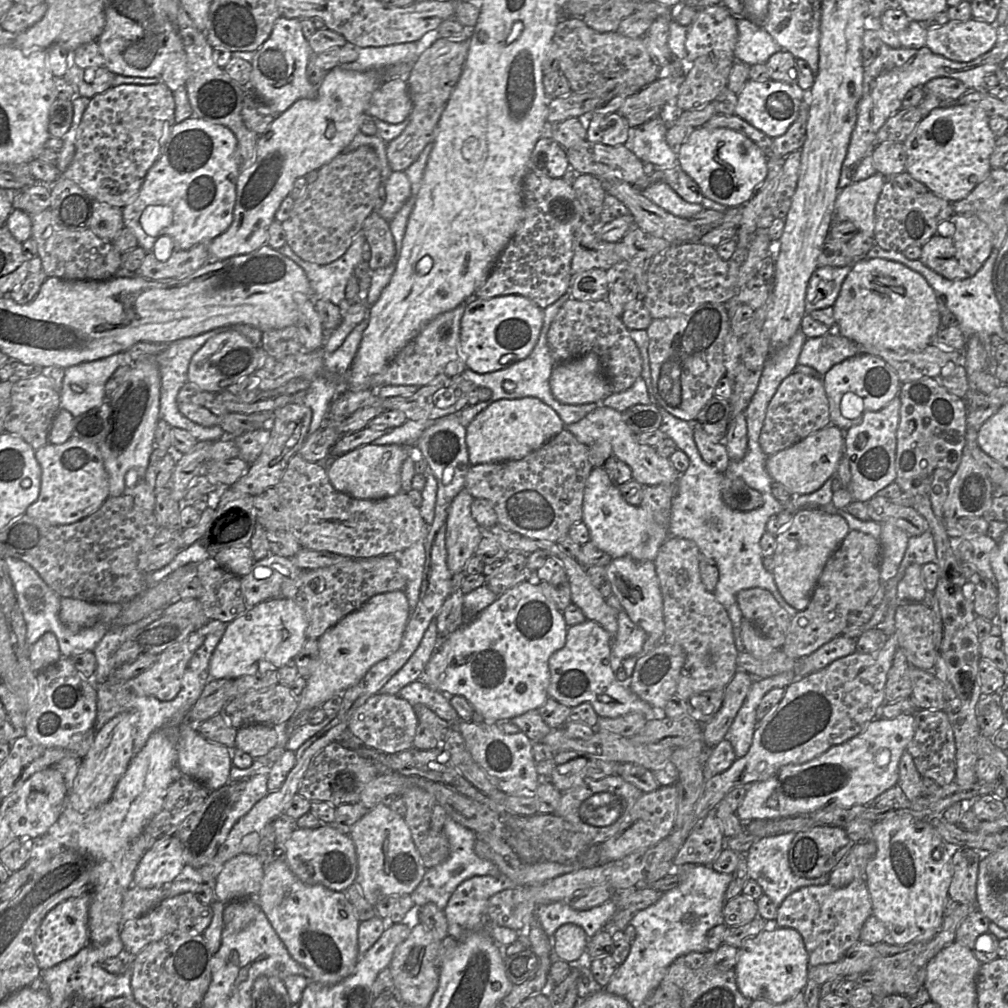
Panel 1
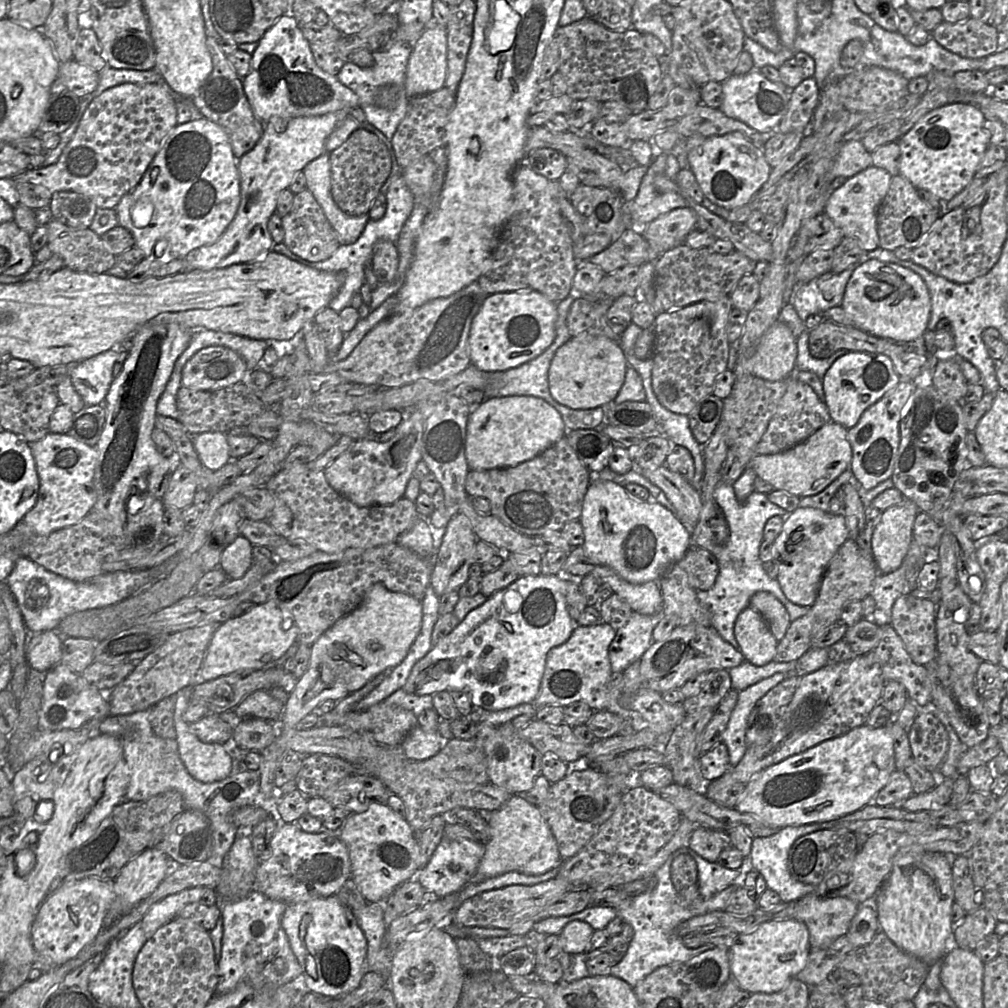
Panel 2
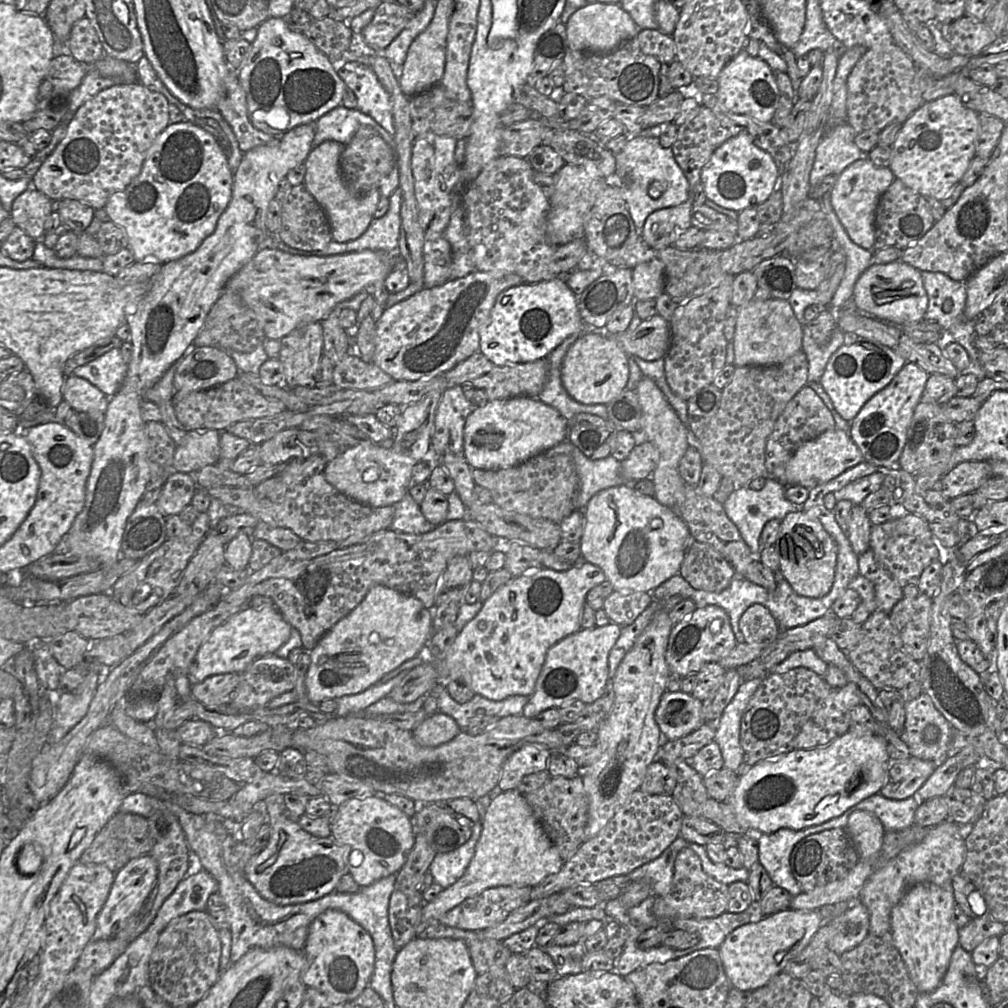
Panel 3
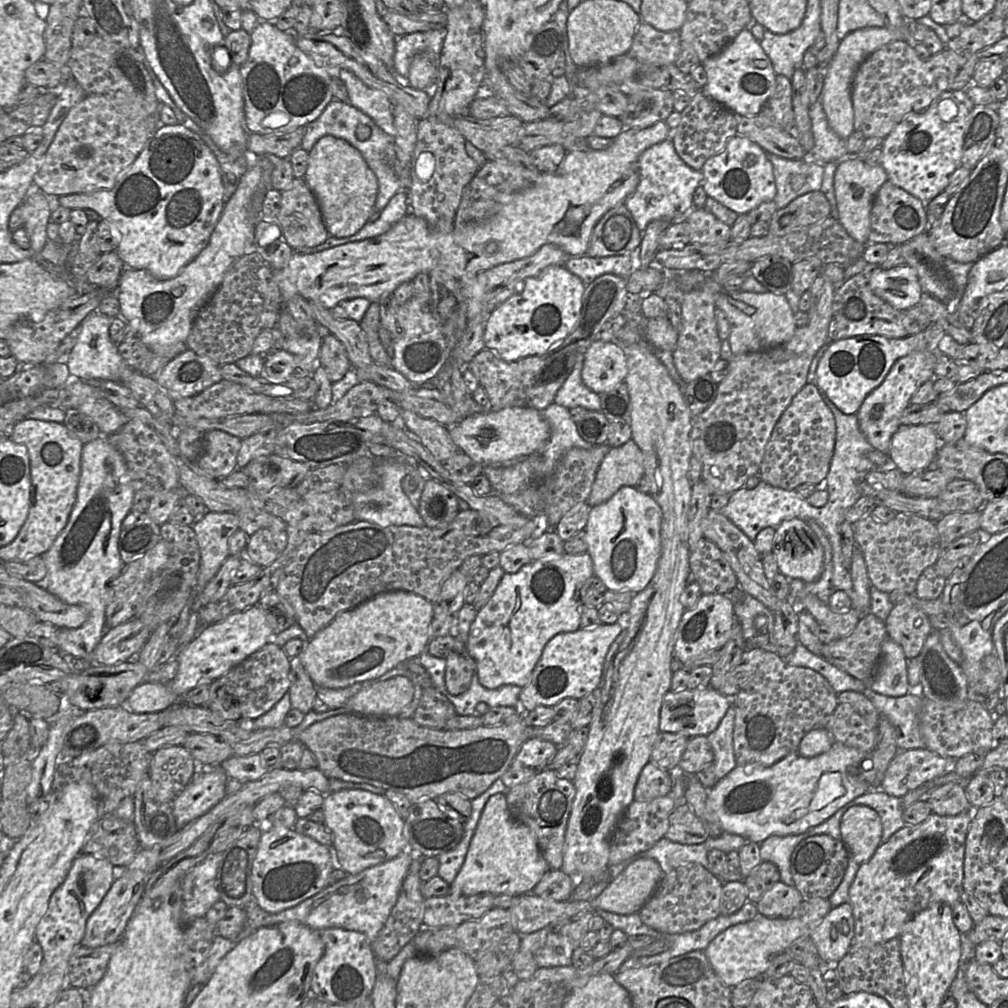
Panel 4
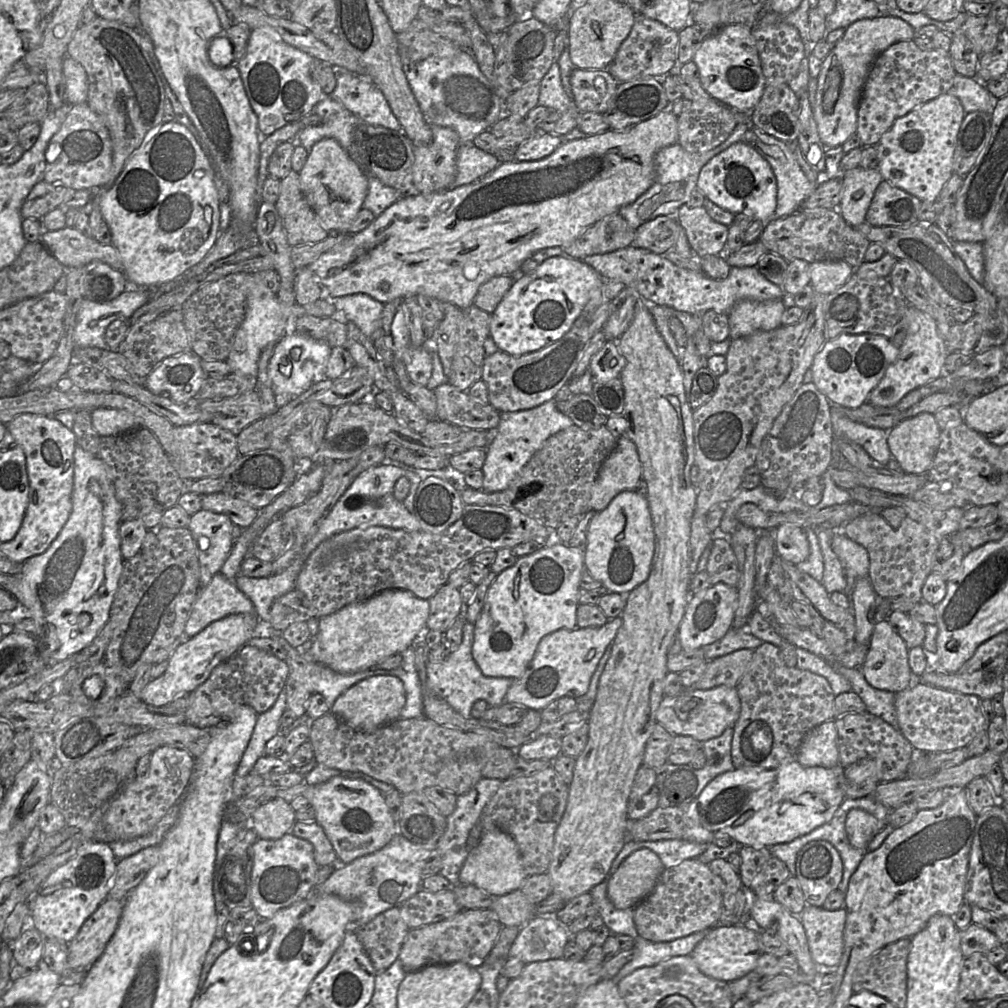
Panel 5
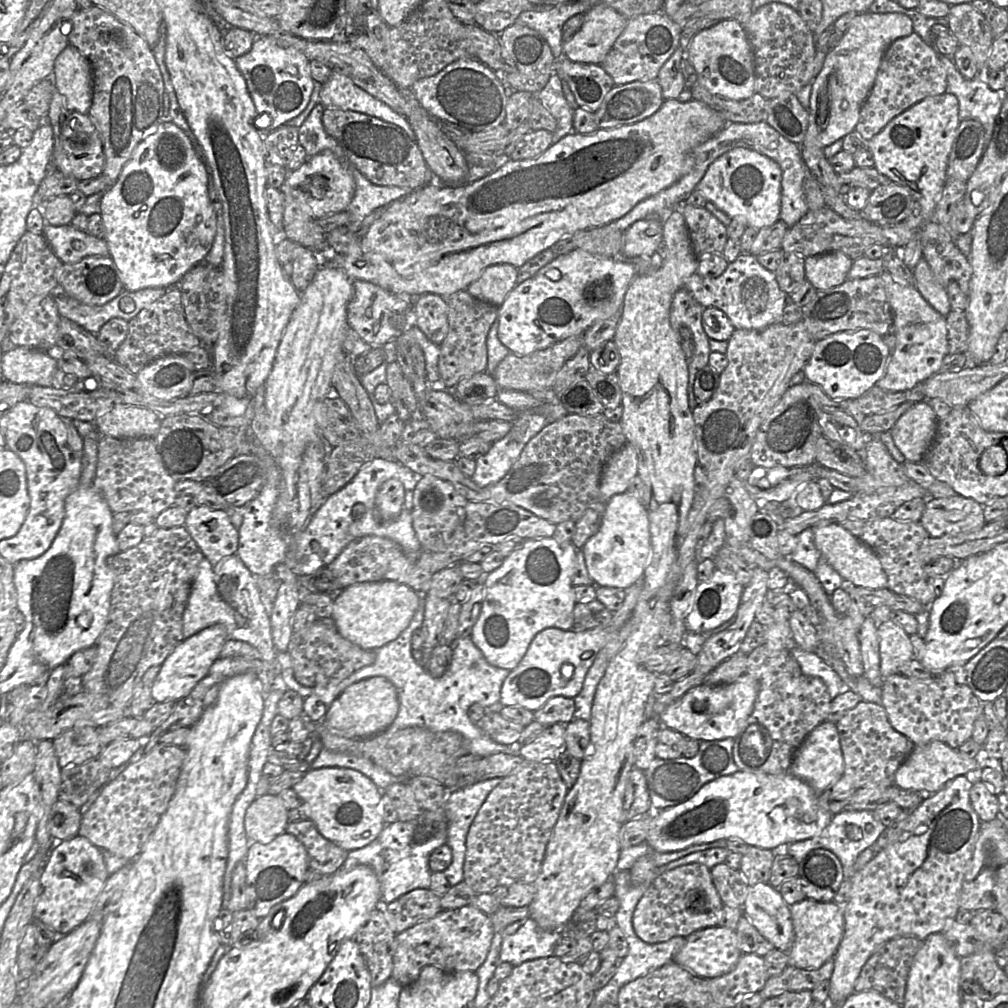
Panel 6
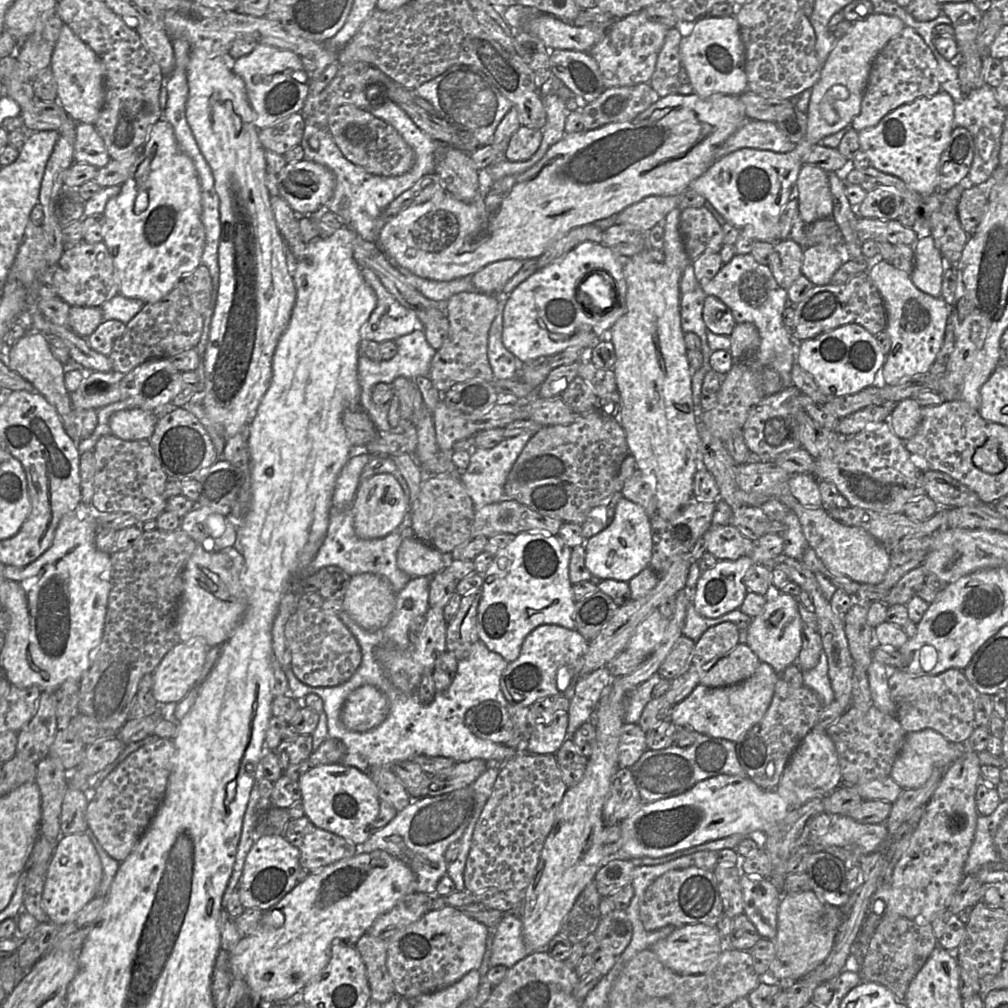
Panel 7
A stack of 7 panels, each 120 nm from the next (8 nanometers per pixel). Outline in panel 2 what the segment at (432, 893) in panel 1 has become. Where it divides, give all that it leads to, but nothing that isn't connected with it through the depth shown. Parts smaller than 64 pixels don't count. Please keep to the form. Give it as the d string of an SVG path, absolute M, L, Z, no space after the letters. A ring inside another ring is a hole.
M442 837L429 862L418 870L413 879L417 879L426 891L435 892L439 897L458 894L476 873L484 853L485 844L481 842Z

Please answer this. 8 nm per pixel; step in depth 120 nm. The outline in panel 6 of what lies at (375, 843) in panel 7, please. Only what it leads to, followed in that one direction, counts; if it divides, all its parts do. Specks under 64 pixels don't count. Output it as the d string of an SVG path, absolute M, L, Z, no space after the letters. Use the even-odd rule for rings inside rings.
M444 808L423 812L414 820L397 820L386 824L379 836L367 846L348 852L340 870L350 871L357 866L369 866L375 873L381 887L380 906L396 900L417 888L429 888L431 870L428 861L430 854L447 841L447 818Z

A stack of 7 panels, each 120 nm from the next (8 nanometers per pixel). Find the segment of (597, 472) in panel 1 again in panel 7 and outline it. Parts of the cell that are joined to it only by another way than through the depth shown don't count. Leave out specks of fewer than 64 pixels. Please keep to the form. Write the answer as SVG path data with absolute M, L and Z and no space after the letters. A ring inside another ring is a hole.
M622 497L612 523L603 531L589 538L585 545L585 564L598 579L629 582L643 569L650 567L652 557L652 530L650 517L639 504Z

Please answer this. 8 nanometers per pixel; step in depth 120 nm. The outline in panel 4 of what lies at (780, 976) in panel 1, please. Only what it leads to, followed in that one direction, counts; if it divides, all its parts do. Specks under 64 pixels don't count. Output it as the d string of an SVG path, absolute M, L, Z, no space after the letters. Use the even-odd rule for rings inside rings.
M815 898L802 902L798 911L789 918L771 918L762 914L745 923L727 928L716 936L704 950L714 972L728 987L733 988L748 979L760 978L770 966L772 960L795 940L809 936L813 928L831 911L829 899Z

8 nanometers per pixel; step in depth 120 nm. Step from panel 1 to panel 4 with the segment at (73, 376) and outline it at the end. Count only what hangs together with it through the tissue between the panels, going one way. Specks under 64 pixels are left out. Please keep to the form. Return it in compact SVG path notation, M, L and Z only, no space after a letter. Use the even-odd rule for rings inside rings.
M96 310L88 315L75 330L77 331L76 343L69 353L67 362L71 376L78 377L83 381L101 379L121 382L123 370L129 366L110 338L109 329L113 319Z

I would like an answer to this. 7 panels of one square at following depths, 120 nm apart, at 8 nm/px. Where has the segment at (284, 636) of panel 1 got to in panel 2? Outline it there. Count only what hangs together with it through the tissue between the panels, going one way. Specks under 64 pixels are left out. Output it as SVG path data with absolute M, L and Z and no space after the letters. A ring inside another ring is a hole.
M271 601L256 604L246 613L232 617L219 625L199 669L200 678L202 681L210 681L239 671L273 667L275 661L297 642L297 636L298 627L290 612Z

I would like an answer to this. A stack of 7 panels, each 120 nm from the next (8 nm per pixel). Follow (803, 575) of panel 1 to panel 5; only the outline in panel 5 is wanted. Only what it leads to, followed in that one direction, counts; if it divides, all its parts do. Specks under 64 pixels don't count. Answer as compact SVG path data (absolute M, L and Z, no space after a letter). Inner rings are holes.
M785 523L773 530L773 536L780 558L795 565L808 558L810 544L805 529Z

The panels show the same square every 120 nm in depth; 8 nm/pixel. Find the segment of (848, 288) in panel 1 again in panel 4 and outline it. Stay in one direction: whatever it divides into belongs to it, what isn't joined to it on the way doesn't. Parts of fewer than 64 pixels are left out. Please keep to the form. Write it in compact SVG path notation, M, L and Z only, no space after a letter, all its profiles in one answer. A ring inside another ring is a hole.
M907 264L890 269L872 266L869 284L878 297L899 310L917 305L923 293L917 271Z

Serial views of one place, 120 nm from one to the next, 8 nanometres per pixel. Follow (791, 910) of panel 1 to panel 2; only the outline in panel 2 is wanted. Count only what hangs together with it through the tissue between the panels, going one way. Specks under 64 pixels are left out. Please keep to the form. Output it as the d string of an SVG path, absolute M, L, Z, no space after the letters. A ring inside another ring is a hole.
M809 894L795 902L792 919L807 926L812 950L825 949L847 934L859 907L848 898L825 898Z

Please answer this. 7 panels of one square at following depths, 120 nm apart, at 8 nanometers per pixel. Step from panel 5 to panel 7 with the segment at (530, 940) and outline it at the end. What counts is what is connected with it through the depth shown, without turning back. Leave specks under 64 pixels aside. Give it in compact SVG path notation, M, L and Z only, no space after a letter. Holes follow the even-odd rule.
M505 913L493 932L490 967L504 965L512 967L530 954L523 940L522 921L517 913Z

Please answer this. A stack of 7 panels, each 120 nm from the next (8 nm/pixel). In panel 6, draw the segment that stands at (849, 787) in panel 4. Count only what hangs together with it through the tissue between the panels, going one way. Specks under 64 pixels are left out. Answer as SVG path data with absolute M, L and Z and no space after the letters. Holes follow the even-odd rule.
M738 770L705 783L687 801L654 813L645 843L657 852L666 853L719 839L739 838L750 846L772 851L779 845L814 837L830 824L834 814L821 805L819 794L807 782L790 772L766 774Z

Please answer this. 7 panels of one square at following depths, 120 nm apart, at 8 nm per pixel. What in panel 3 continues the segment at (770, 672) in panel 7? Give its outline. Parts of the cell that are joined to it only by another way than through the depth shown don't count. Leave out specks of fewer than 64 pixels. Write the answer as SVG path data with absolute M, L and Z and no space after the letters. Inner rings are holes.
M665 691L655 711L655 721L662 735L677 739L698 730L705 722L702 719L703 701L683 691Z

